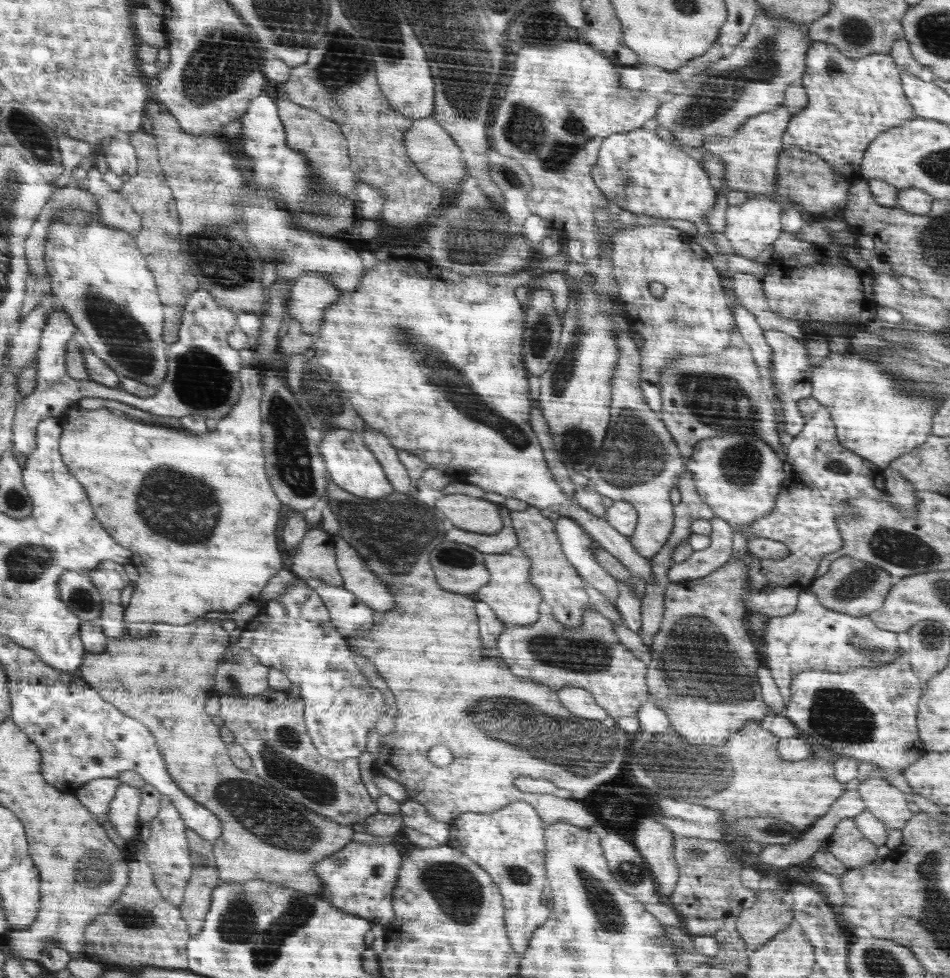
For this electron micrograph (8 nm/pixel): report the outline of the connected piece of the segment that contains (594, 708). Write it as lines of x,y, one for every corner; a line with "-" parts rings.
564,687
557,691
558,700
570,712
574,712
580,718
592,718
592,720
602,720
607,717
607,712
601,707
593,697
593,693
585,688

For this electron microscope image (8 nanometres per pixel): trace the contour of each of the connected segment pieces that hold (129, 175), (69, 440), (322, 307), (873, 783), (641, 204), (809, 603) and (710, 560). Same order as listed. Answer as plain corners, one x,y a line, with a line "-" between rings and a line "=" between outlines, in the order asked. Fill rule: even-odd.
111,140
107,143
106,156
110,162
110,170
117,172
128,182
138,176
138,151
131,142
=
251,367
242,368
240,372
242,384
241,400
234,412
226,416
218,423
216,432
210,434
196,434
196,432
182,432
174,428
156,426
150,422
142,422
137,418
112,412
108,408
98,410
81,410
82,416
68,414
70,420
65,420
66,430
61,438
61,451
63,459
68,464
72,474
80,478
80,482
86,486
92,504
94,505
98,518
103,522
106,530
112,534
120,544
131,548
135,552
134,565
140,571
140,579
136,582
136,589
131,602
127,607
126,623
168,623
174,625
186,625
197,622
204,618
205,614
214,611
234,612
246,603
259,600
262,590
266,588
268,581
280,572
282,568
282,554
278,550
276,542
276,526
280,520
281,499
274,494
270,480
264,470
264,444
261,427
264,422
261,420
261,401
264,399
264,390
261,388
261,376
257,369
=
309,272
292,282
288,291
287,316
302,325
304,334
320,331
325,310
340,298
342,292
325,274
=
871,775
861,777
864,781
856,786
865,808
886,827
901,830
914,814
908,795
885,778
868,777
=
641,127
630,132
610,136
601,145
598,162
592,168
592,175
604,196
612,200
614,204
618,204
622,210
660,219
689,220
696,226
698,235
711,236
713,233
705,216
708,210
714,206
718,193
713,189
709,175
704,172
703,166
700,166
694,158
686,156
678,144
664,140
654,130
=
810,590
802,591
797,598
797,608
793,614
768,620
761,650
765,654
762,662
770,669
785,705
790,700
795,674
818,669
838,672
860,666
876,668
890,664
899,656
898,633
878,628
868,615
850,617
832,612
823,607
=
714,516
711,520
711,543
704,552
696,552
692,560
692,576
686,578
704,578
724,566
731,559
733,533
733,528
723,518

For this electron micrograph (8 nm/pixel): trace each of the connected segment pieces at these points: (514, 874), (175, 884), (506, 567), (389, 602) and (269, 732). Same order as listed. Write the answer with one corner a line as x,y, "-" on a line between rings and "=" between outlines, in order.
524,800
492,813
466,813
450,823
449,840
450,845
481,865
496,884
503,898
503,919
509,940
521,958
529,950
530,936
544,926
551,914
540,902
547,874
544,872
544,848
548,848
540,814
=
168,795
162,797
162,806
158,816
151,822
152,837
147,843
144,857
152,865
157,876
157,886
162,895
170,902
181,907
185,901
186,889
195,869
194,853
191,851
187,836
187,825
179,808
=
504,553
485,555
485,565
490,571
489,582
477,591
473,597
476,601
482,601
493,608
498,620
512,627
528,626
537,623
540,619
540,591
533,585
530,571
532,561
521,553
=
340,534
334,536
337,567
344,579
343,587
354,593
366,606
375,611
394,610
394,593
384,584
369,564
362,560
361,554
=
280,691
263,693
262,696
232,696
228,693
218,693
222,706
222,716
232,732
238,738
238,744
246,750
252,759
252,771
256,772
269,785
292,797
298,804
303,804
318,816
326,817
336,824
354,825
366,818
380,812
377,803
372,801
368,790
361,781
358,759
330,760
317,751
313,739
305,727
304,708
305,701
300,697
293,697

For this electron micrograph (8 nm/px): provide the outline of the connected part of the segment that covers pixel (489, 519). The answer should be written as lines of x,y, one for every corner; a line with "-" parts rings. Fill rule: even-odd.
450,494
436,502
436,508
454,526
475,533
494,533
502,530
498,504
464,494

